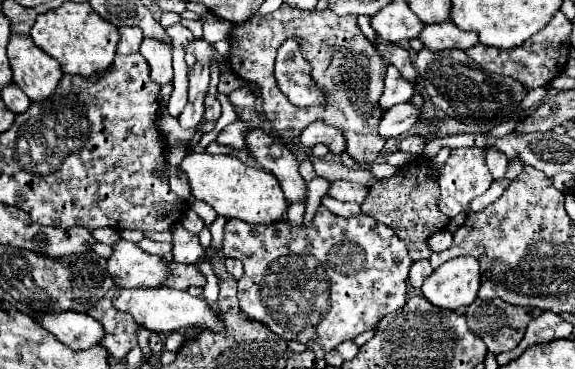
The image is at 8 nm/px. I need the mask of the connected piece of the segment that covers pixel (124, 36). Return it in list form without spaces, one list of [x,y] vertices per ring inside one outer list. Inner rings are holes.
[[[121,26],[119,28],[119,46],[117,52],[119,54],[133,54],[139,52],[143,40],[143,32],[137,26]]]

